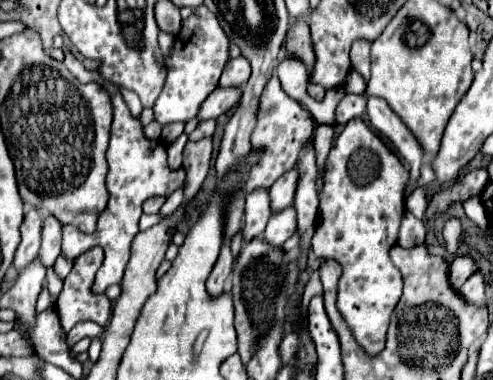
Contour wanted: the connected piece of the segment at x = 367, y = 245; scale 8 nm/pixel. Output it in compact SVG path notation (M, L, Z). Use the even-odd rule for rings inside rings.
M354 117L346 123L344 131L338 135L338 139L334 141L334 147L330 149L330 155L328 155L328 165L326 165L326 171L324 171L324 189L320 191L320 223L318 223L318 229L312 237L312 251L316 257L320 259L336 259L342 267L344 267L344 273L340 277L340 285L338 285L338 307L340 307L340 313L344 315L344 319L348 321L356 341L364 347L366 353L370 355L376 355L380 347L384 347L384 341L386 341L386 329L388 329L388 323L390 323L390 317L392 317L392 309L396 307L396 301L400 299L400 293L402 293L402 275L400 271L392 265L390 257L388 257L388 251L390 247L396 243L396 233L398 233L398 225L400 225L400 219L404 215L404 187L408 183L410 175L408 171L404 169L404 165L400 163L400 159L380 141L378 135L372 133L372 129L360 119L360 117Z

